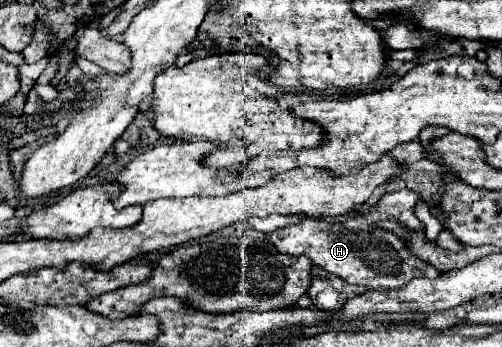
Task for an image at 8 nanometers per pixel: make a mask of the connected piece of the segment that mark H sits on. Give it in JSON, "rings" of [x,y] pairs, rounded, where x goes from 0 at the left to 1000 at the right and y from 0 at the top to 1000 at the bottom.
{"rings":[[[791,548],[771,553],[755,571],[751,588],[703,605],[707,622],[695,622],[687,640],[651,640],[651,634],[624,634],[612,628],[596,646],[580,646],[568,657],[552,657],[532,674],[532,692],[548,703],[560,732],[576,738],[612,738],[627,767],[647,772],[651,784],[683,801],[695,818],[731,824],[735,836],[751,830],[795,830],[807,824],[823,801],[871,801],[878,784],[839,755],[827,732],[819,732],[807,709],[803,686],[791,686],[779,663],[767,663],[759,646],[763,634],[787,634],[807,663],[847,669],[847,646],[827,622],[827,594],[843,582],[835,559],[823,548]]]}

